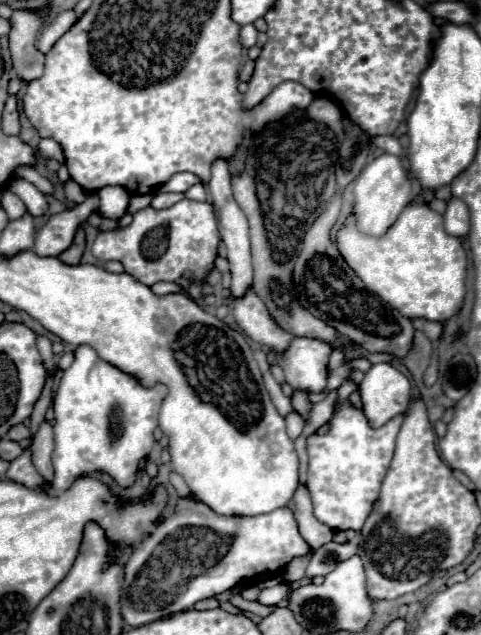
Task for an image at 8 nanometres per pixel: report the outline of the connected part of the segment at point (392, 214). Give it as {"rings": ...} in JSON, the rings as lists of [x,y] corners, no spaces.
{"rings":[[[380,155],[372,163],[364,167],[364,171],[358,175],[354,185],[354,213],[356,213],[356,225],[366,235],[380,237],[386,233],[386,229],[398,219],[402,209],[412,199],[412,181],[402,167],[402,159],[398,155]]]}

